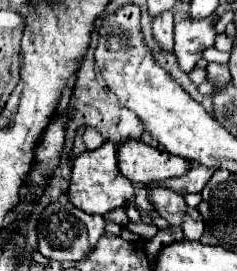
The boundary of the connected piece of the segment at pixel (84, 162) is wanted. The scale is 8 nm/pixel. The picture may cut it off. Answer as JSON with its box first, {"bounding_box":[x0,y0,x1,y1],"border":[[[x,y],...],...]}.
{"bounding_box":[67,142,133,216],"border":[[[105,142],[101,148],[93,152],[85,152],[75,160],[71,180],[67,186],[67,196],[75,208],[81,208],[87,214],[103,216],[133,198],[133,184],[121,174],[117,164],[117,150],[119,150],[117,144]]]}

